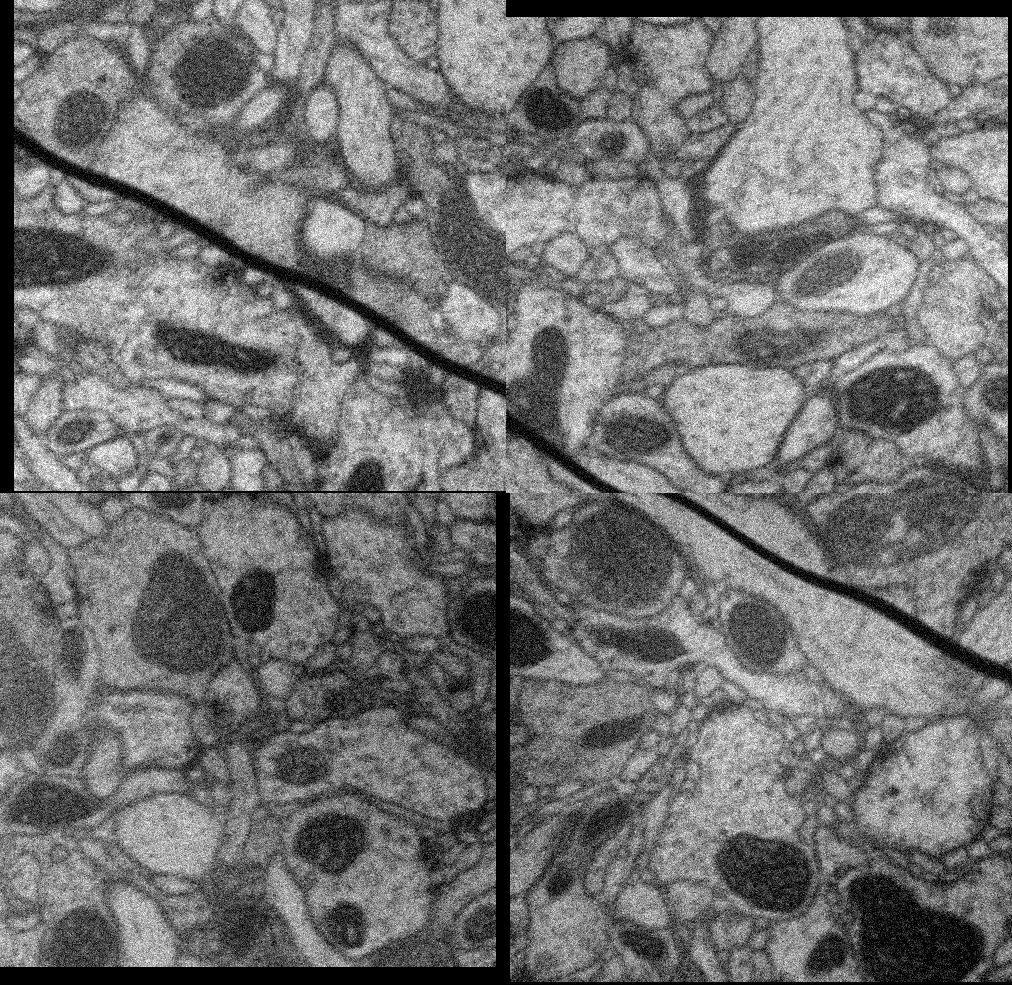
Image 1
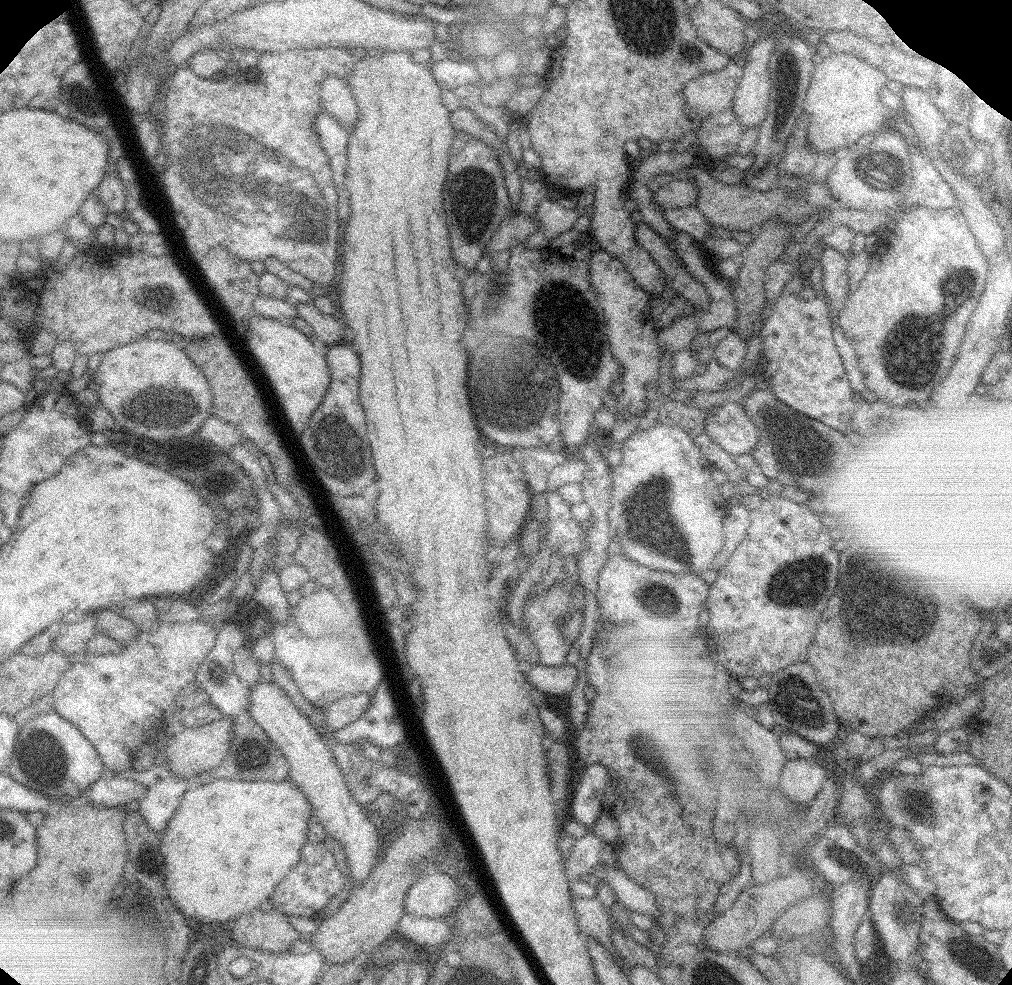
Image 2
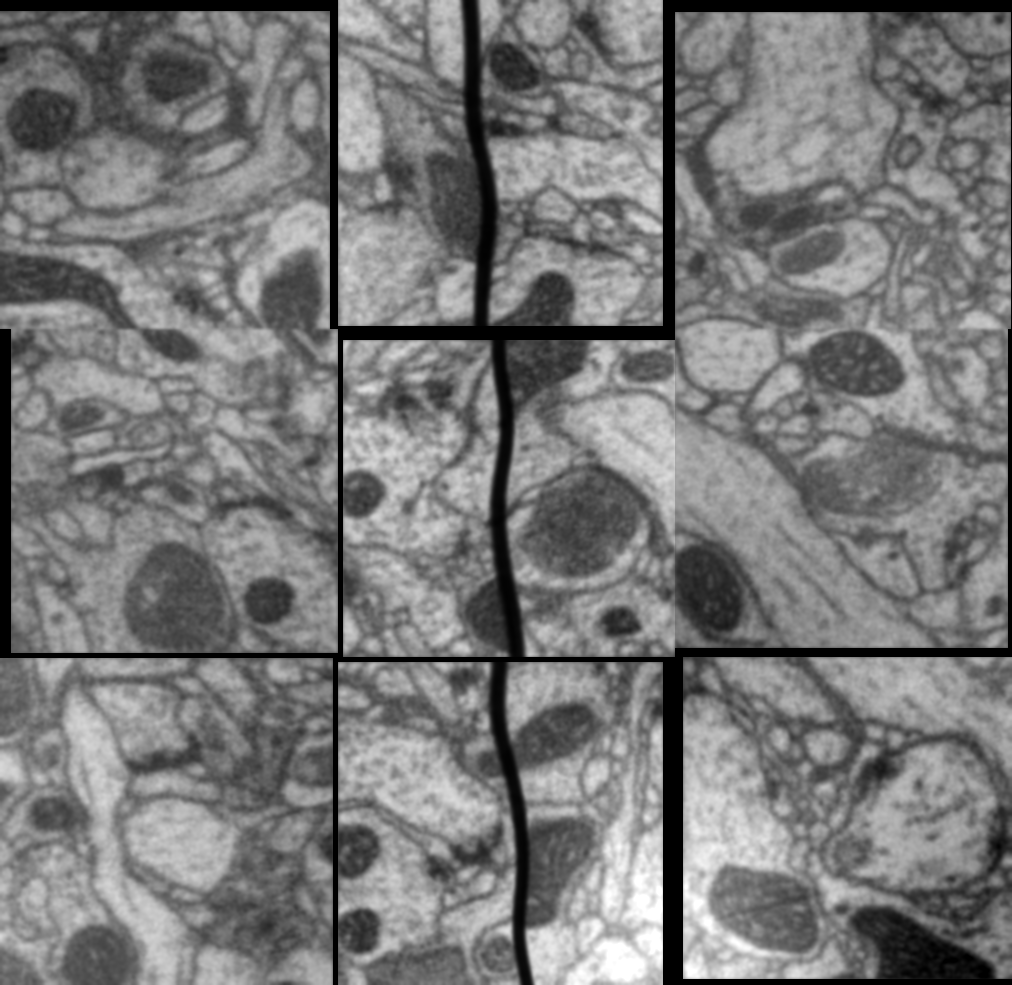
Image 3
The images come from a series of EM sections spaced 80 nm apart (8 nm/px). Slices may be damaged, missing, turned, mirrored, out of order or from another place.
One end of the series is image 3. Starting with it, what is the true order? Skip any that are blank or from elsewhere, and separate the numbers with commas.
3, 1, 2

